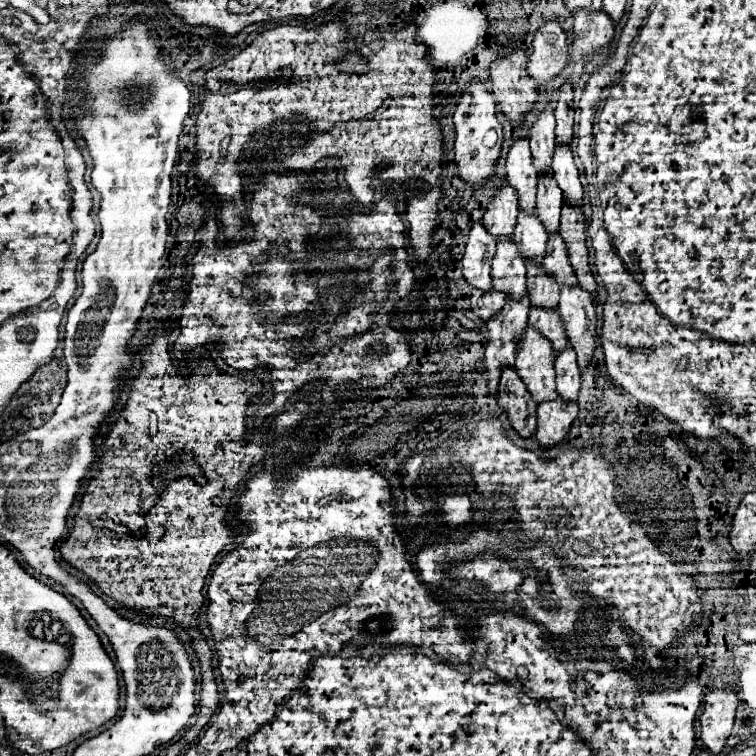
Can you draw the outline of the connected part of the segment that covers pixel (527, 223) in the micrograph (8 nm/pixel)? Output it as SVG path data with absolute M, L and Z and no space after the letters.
M520 208L518 222L514 228L514 240L520 246L524 258L534 258L538 264L542 262L546 254L548 234L544 232L544 224L540 224L540 218L536 216L536 208L532 212L524 212Z

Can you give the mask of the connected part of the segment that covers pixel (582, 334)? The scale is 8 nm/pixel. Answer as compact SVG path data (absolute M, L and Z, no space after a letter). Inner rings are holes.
M562 284L558 310L564 320L568 342L578 354L578 366L584 368L596 346L596 302L580 284Z

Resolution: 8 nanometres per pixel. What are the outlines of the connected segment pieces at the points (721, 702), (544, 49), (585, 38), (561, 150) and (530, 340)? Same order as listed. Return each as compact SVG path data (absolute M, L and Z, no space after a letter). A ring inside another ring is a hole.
M724 684L706 694L706 708L700 716L700 739L712 752L720 752L732 732L734 714L738 708L738 696L732 686Z
M546 20L534 34L532 54L528 62L528 72L540 84L552 80L568 62L568 46L566 32L558 22Z
M574 12L574 52L572 60L590 56L596 48L608 46L614 38L616 22L602 12Z
M558 144L552 160L552 170L560 190L564 192L564 200L572 206L582 204L582 184L578 176L578 168L572 158L570 144Z
M526 326L520 340L516 340L516 370L536 402L556 398L554 360L552 342L534 326Z

